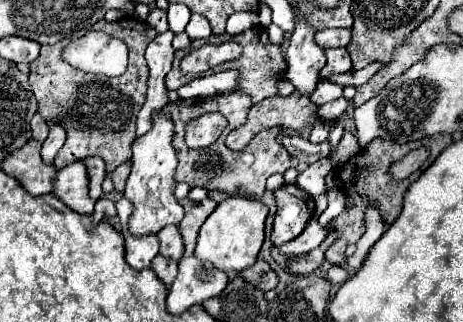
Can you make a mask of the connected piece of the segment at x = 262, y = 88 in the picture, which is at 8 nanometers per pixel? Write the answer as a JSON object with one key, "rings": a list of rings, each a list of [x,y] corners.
{"rings":[[[261,25],[255,27],[255,29],[247,29],[247,31],[239,33],[239,35],[235,35],[233,41],[237,41],[243,47],[241,57],[221,63],[217,67],[213,67],[211,71],[207,71],[205,75],[213,75],[213,73],[235,69],[235,71],[239,71],[239,79],[241,79],[238,90],[249,95],[252,104],[263,101],[265,97],[275,97],[277,95],[277,81],[285,79],[285,69],[287,69],[285,57],[283,57],[283,49],[269,41],[267,29],[261,27]]]}

